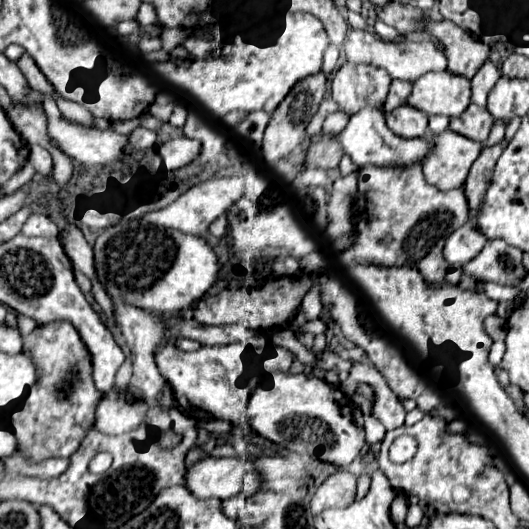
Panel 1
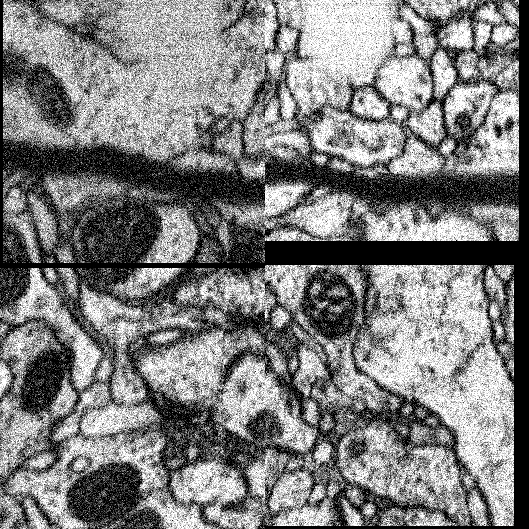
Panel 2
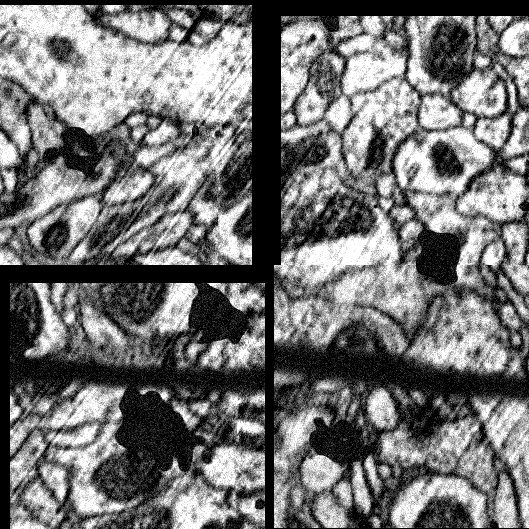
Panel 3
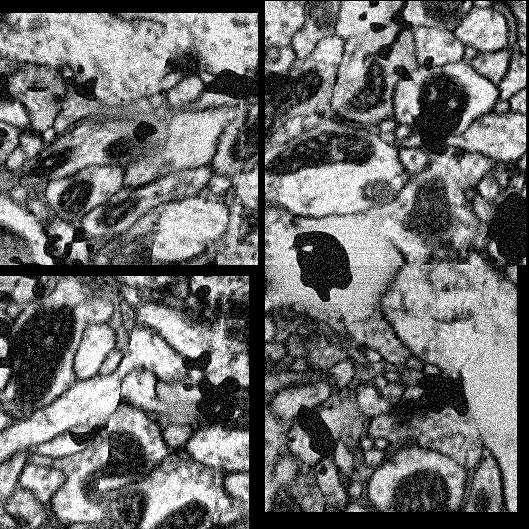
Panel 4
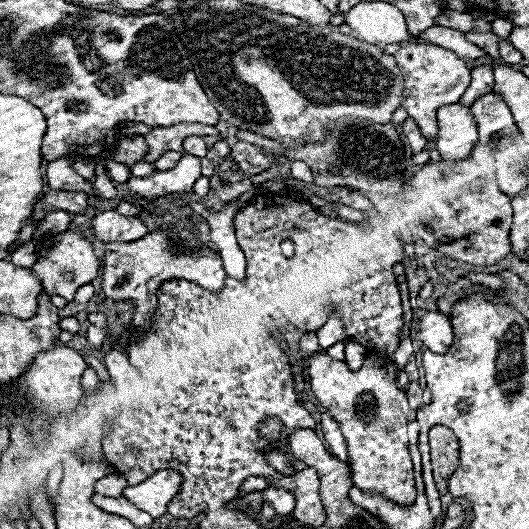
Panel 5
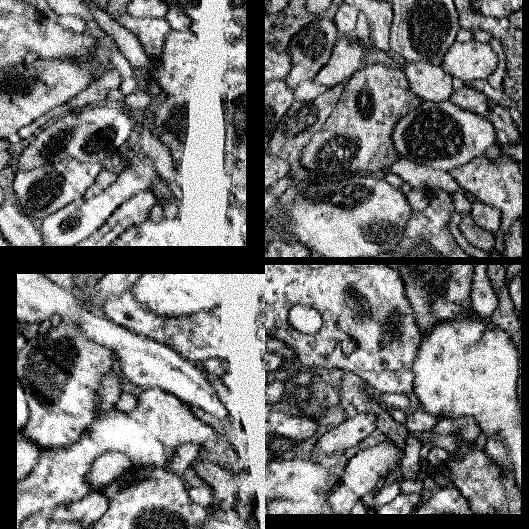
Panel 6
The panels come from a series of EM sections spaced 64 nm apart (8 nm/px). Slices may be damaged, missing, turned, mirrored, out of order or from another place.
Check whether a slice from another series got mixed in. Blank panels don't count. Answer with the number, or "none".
5

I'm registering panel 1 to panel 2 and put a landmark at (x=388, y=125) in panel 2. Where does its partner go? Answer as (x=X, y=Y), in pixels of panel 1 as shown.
(x=427, y=133)

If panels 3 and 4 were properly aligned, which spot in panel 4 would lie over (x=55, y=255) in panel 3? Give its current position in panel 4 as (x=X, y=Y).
(x=73, y=220)

